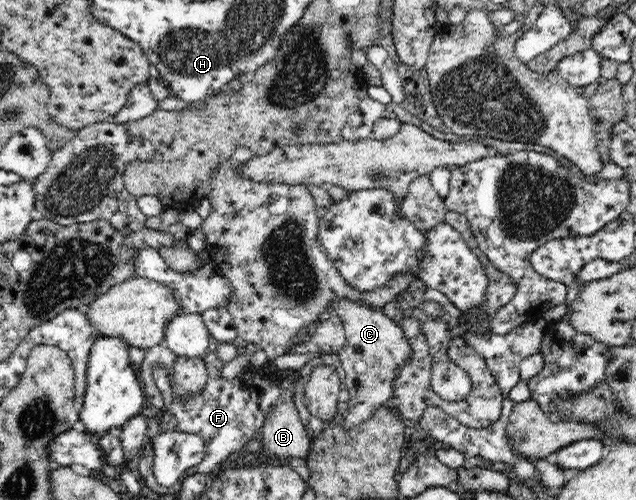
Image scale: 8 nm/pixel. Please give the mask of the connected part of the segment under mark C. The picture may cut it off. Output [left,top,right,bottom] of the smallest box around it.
[328,298,412,429]

